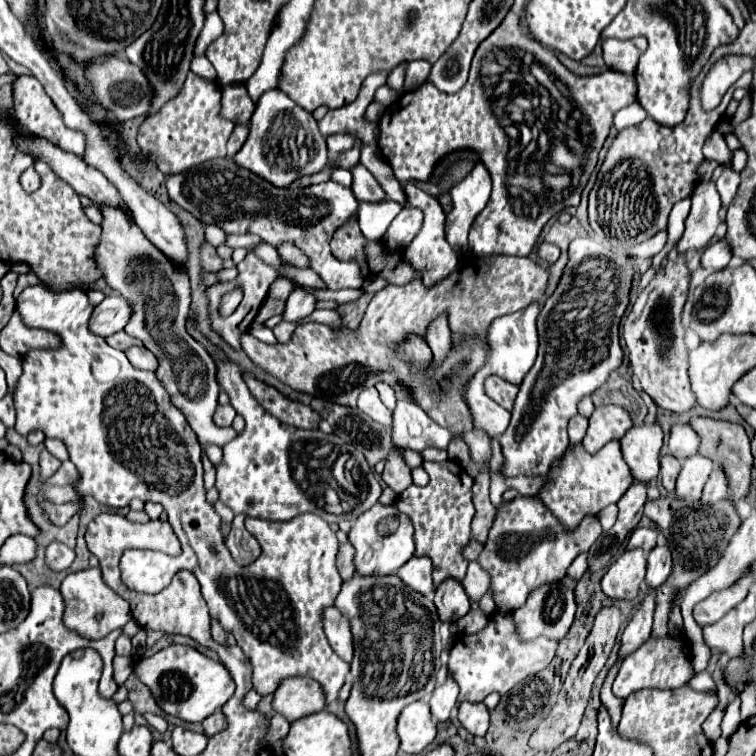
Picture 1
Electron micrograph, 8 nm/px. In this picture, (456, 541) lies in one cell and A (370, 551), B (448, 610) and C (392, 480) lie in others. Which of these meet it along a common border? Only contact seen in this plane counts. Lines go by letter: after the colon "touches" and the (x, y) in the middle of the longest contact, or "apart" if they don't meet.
A: touches (412, 525)
B: touches (447, 579)
C: touches (405, 489)

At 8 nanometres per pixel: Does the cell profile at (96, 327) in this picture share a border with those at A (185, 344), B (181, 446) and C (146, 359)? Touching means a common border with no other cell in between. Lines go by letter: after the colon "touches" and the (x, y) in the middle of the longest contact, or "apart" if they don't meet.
A: touches (128, 305)
B: touches (90, 330)
C: apart

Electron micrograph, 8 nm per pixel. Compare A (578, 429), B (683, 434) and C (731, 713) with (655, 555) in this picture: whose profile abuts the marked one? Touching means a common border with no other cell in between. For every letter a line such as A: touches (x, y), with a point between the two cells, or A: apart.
A: apart
B: apart
C: apart

